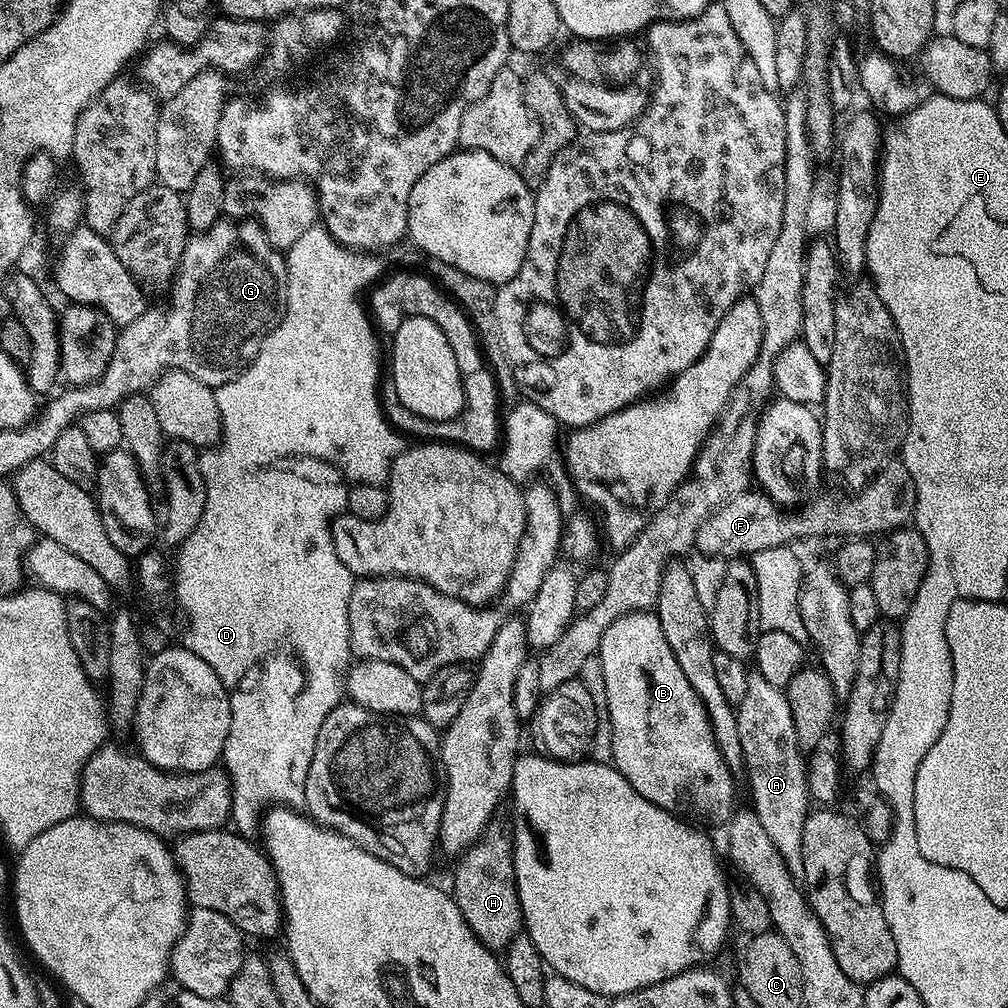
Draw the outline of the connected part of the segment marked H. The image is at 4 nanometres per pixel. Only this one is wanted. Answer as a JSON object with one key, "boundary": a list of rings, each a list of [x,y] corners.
{"boundary":[[[500,818],[493,819],[472,845],[455,861],[456,873],[452,876],[450,895],[455,900],[458,910],[462,910],[462,918],[474,930],[476,937],[487,948],[493,950],[507,949],[515,936],[521,935],[524,915],[518,902],[518,890],[514,878],[514,858],[512,857],[512,829],[507,823],[503,824]]]}

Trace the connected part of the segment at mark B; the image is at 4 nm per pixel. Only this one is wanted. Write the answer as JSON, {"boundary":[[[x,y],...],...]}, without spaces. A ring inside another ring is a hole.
{"boundary":[[[655,611],[615,620],[606,634],[602,634],[598,655],[602,674],[606,677],[606,702],[610,706],[612,727],[612,764],[616,771],[624,775],[626,782],[630,782],[642,798],[654,802],[654,806],[692,822],[705,820],[708,824],[727,825],[734,815],[734,774],[718,750],[718,742],[714,742],[710,718],[694,686],[686,682],[686,674],[682,674],[682,666],[678,666],[678,658],[674,658],[674,650],[670,650],[666,634],[662,634]]]}

